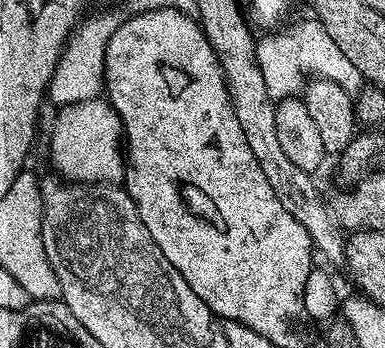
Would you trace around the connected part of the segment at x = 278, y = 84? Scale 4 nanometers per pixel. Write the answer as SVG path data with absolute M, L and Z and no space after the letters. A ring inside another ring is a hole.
M317 19L310 20L299 21L296 25L289 26L288 29L280 28L256 40L256 61L259 64L261 75L264 76L268 95L272 99L294 98L304 84L303 73L315 73L311 75L337 83L352 95L358 94L361 89L361 78L357 67L353 67L353 63L345 59L341 47L337 47L337 43L329 39L329 31L325 31L321 22Z

